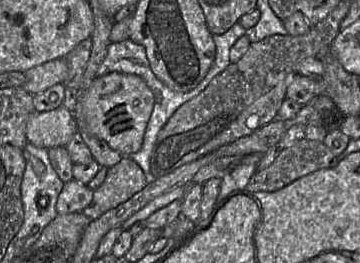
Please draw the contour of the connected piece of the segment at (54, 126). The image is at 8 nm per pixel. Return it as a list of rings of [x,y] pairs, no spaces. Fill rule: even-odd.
[[[60,106],[47,112],[33,111],[26,125],[27,143],[51,149],[65,147],[77,132],[72,112]]]

